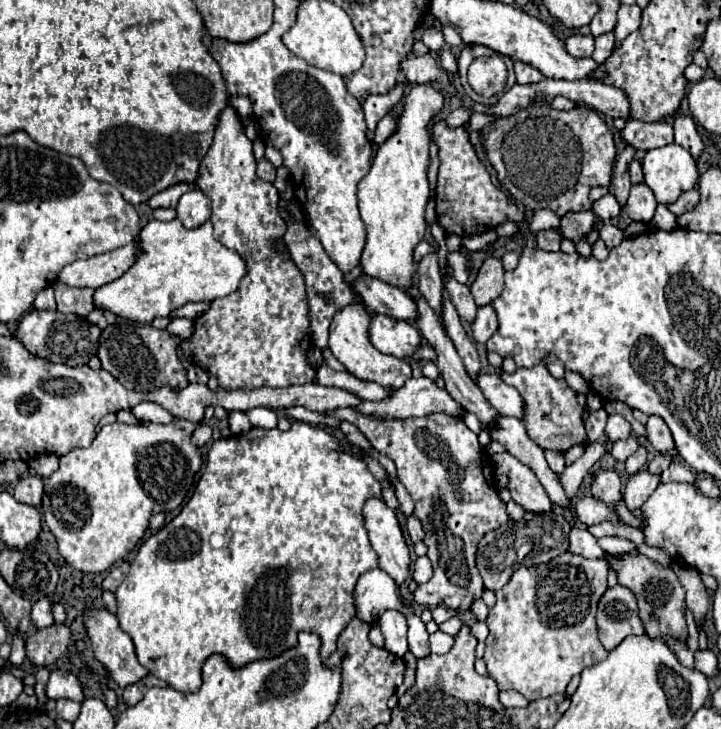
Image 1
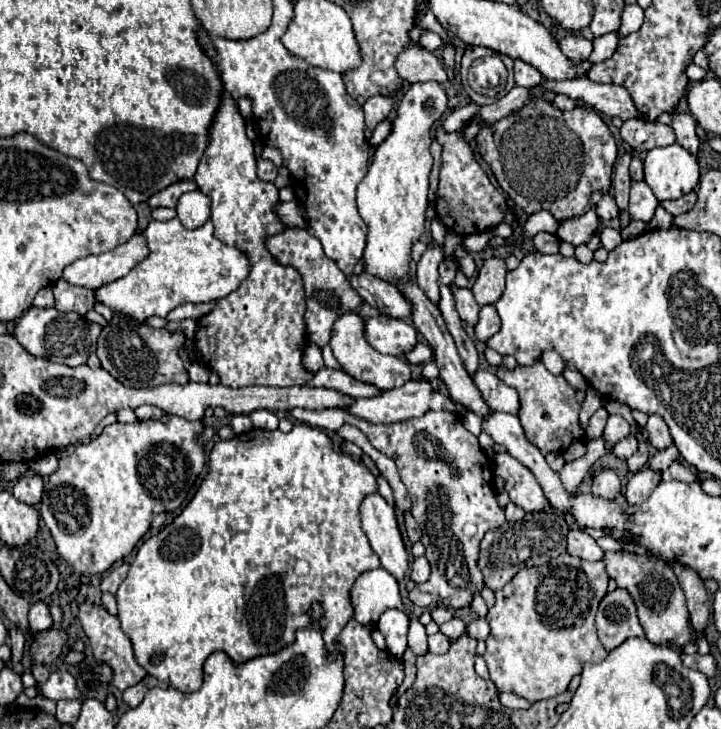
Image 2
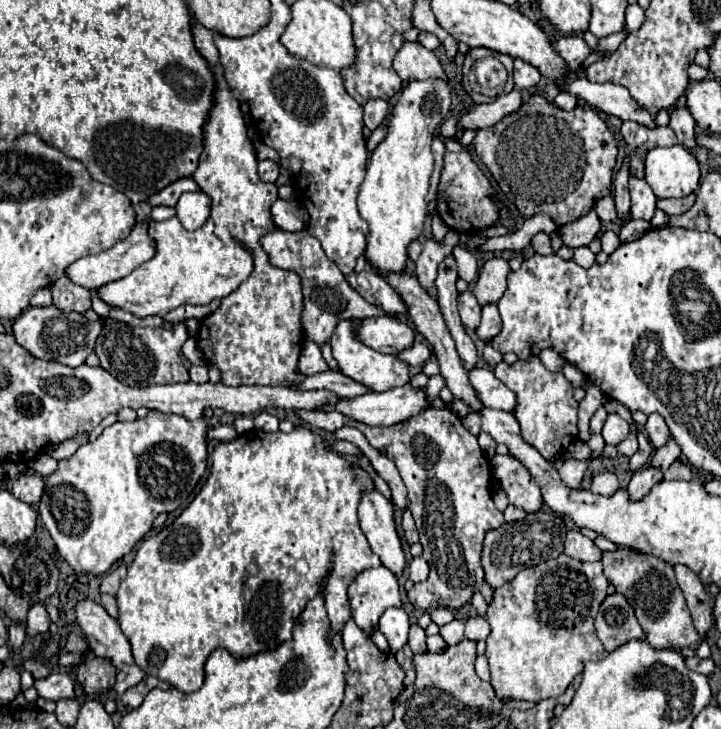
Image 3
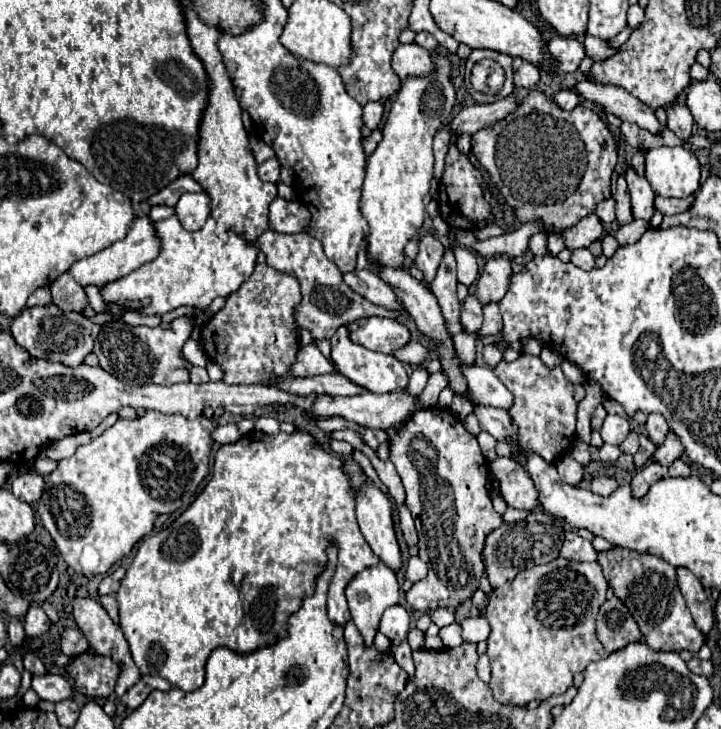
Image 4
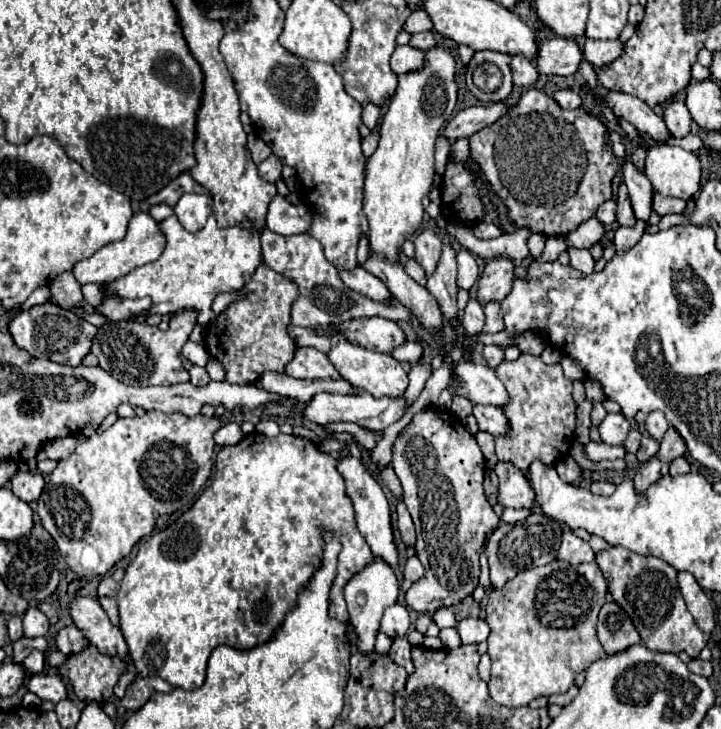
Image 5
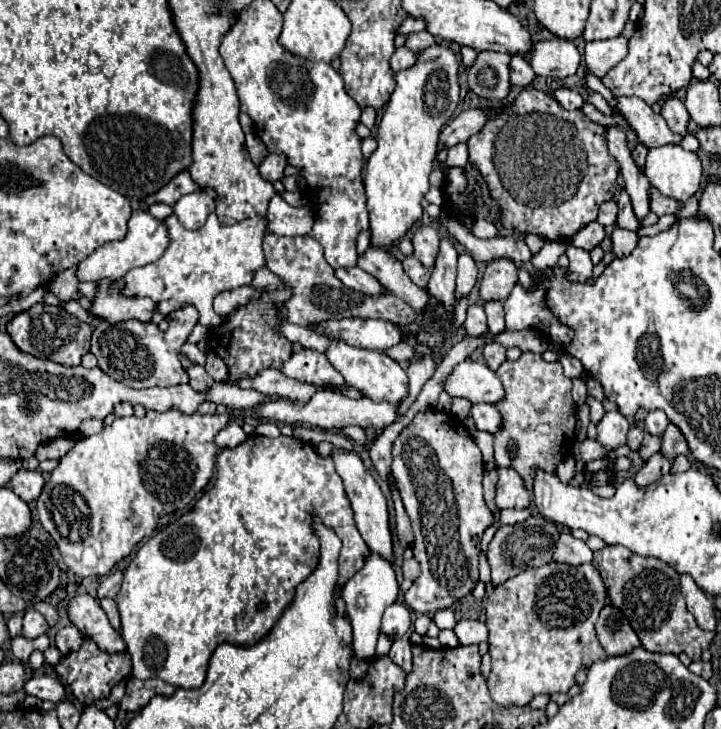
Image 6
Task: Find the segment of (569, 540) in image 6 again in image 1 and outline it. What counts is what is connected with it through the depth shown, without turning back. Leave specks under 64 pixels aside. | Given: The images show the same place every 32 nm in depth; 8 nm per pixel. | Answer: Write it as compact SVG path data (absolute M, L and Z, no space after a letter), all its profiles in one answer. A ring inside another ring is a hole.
M572 528L570 532L570 552L576 552L584 558L602 558L604 552L598 546L596 538L588 532L588 528Z

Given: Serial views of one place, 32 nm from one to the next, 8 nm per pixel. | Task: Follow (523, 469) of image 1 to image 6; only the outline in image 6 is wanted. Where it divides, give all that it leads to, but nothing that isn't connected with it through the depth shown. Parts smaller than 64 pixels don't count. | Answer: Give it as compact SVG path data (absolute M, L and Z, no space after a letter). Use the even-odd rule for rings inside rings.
M496 468L496 506L504 508L528 508L532 502L532 492L526 488L522 476L514 468Z

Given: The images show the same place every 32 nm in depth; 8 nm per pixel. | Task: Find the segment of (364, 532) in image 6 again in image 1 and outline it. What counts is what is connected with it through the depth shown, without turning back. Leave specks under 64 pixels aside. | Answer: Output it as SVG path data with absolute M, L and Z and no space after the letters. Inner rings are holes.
M372 498L364 506L364 520L370 544L378 554L378 568L400 586L410 574L410 550L396 514L382 500Z

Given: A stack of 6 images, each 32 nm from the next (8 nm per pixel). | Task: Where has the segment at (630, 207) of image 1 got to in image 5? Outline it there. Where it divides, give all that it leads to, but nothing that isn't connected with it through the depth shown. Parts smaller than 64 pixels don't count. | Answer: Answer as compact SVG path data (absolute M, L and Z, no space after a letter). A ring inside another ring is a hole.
M624 162L624 182L628 186L634 216L640 220L648 220L652 214L652 196L654 196L650 180L644 174L636 172L632 162Z

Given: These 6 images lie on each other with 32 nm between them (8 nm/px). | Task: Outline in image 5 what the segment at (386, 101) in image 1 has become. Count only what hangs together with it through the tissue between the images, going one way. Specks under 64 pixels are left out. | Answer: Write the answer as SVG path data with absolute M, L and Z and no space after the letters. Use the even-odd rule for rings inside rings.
M368 104L362 109L362 123L366 124L370 130L376 128L381 114L381 108L376 104Z

